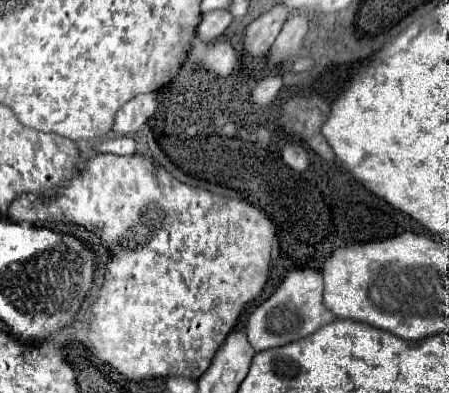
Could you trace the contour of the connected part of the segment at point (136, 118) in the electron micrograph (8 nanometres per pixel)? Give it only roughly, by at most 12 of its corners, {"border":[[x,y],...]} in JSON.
{"border":[[160,92],[138,94],[116,112],[114,132],[136,132],[158,108]]}

